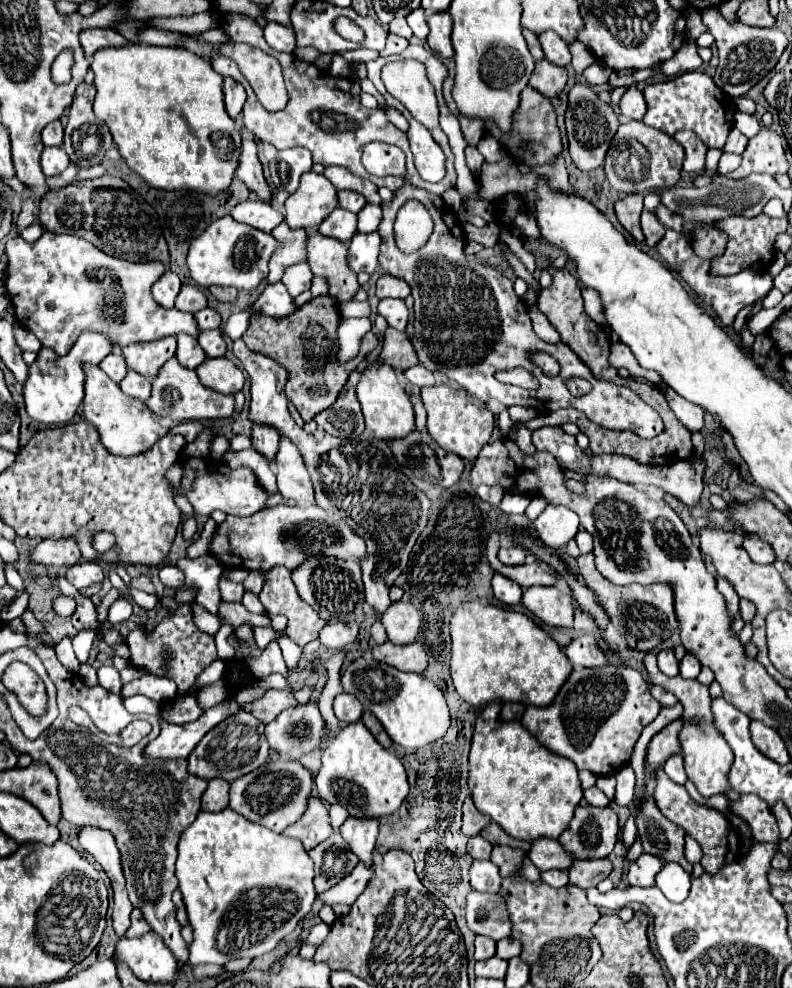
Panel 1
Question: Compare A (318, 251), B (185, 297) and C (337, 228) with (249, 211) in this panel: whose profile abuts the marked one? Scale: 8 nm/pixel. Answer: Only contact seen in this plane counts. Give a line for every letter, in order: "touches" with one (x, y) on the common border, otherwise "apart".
A: apart
B: apart
C: apart

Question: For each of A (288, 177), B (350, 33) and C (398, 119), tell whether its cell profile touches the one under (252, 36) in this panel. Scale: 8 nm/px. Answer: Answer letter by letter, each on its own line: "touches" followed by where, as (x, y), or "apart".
A: touches (302, 147)
B: apart
C: touches (393, 123)

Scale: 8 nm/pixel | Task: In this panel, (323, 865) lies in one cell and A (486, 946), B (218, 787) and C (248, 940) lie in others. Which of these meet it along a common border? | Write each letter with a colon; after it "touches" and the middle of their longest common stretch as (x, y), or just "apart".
A: apart
B: apart
C: touches (313, 872)

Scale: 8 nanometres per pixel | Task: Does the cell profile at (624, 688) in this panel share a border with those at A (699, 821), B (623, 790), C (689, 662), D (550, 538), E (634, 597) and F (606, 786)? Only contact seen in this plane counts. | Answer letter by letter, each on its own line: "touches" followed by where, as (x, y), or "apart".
A: apart
B: touches (621, 767)
C: apart
D: apart
E: apart
F: touches (605, 775)

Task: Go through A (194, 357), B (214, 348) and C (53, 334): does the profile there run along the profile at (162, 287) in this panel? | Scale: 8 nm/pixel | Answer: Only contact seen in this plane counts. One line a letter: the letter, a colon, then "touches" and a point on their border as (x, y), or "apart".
A: apart
B: apart
C: touches (154, 298)

